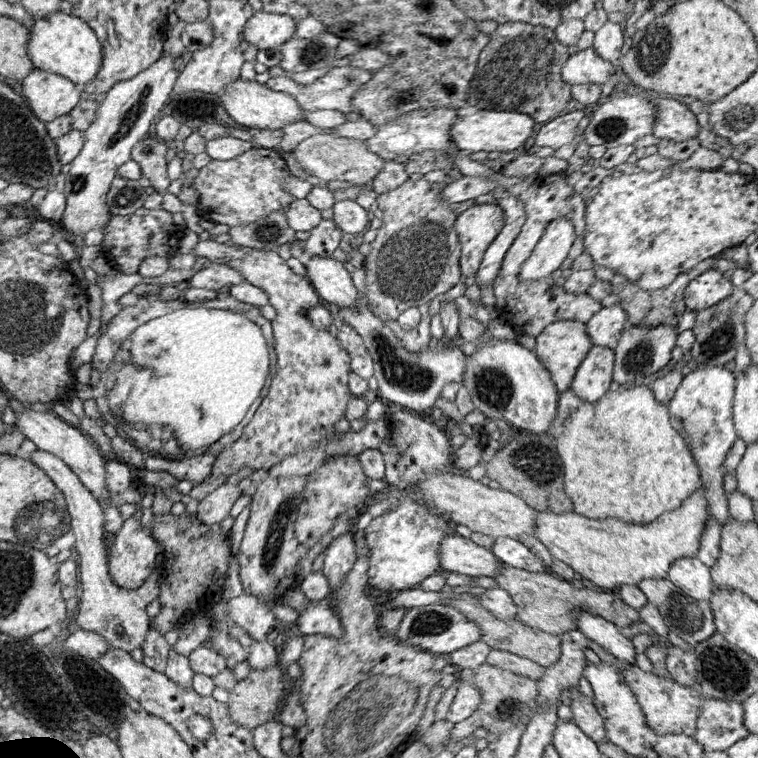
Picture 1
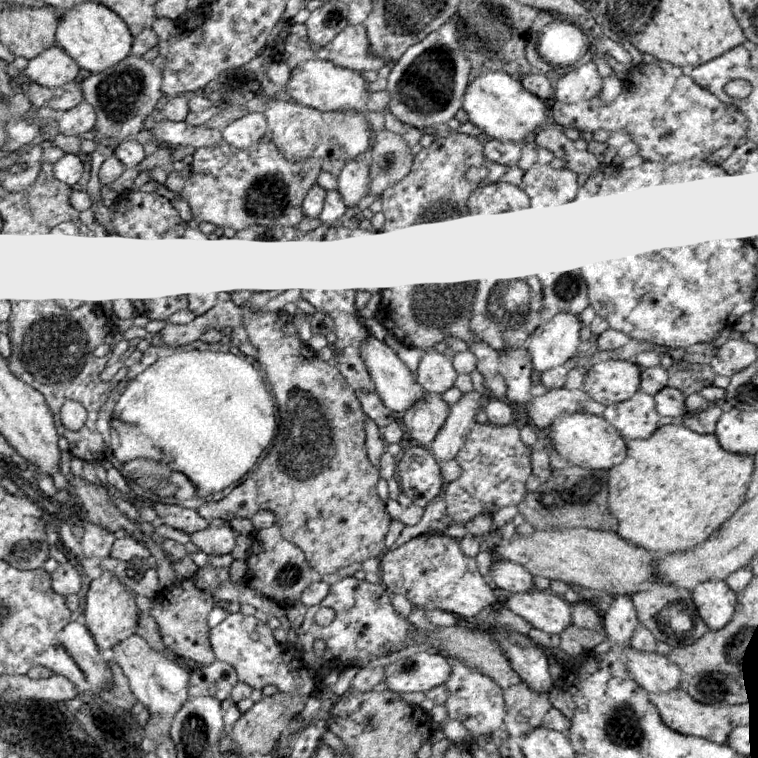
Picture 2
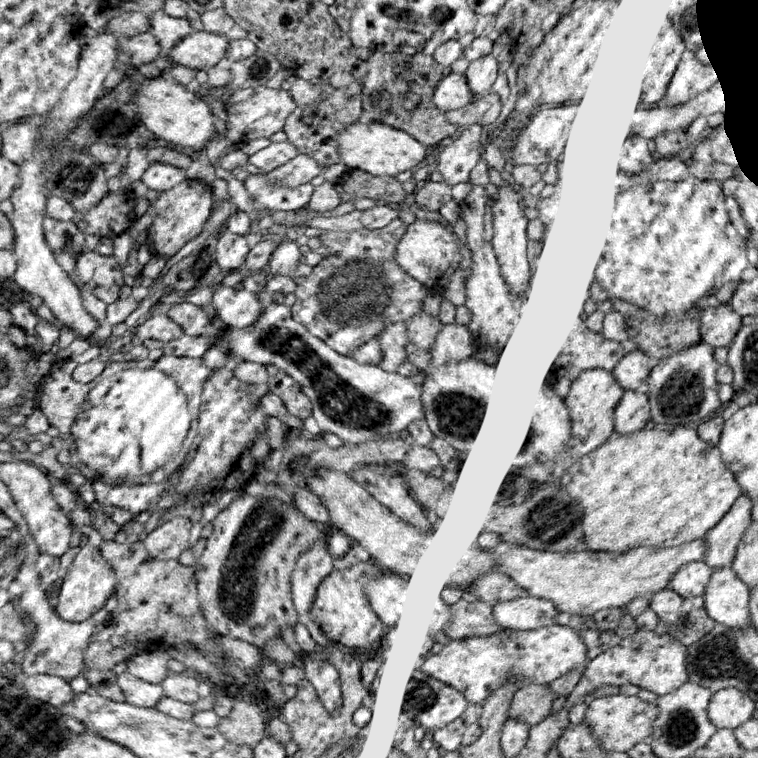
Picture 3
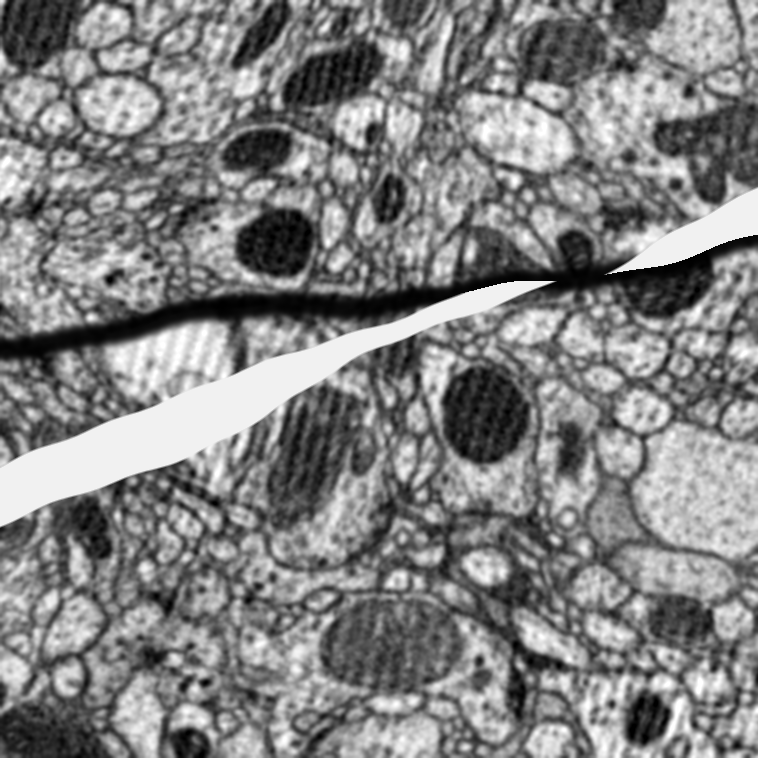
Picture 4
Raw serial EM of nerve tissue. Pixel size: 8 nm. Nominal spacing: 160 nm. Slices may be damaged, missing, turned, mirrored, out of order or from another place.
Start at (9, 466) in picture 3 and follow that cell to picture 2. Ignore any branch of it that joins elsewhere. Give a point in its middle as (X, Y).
(17, 411)

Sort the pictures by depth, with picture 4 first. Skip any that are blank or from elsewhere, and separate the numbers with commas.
4, 2, 1, 3

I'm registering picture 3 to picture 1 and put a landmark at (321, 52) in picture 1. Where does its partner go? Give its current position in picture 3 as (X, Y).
(262, 74)

